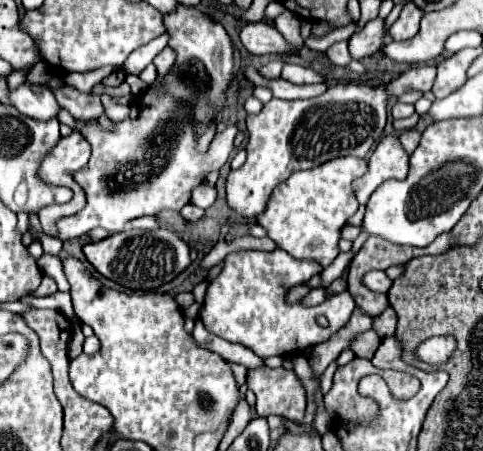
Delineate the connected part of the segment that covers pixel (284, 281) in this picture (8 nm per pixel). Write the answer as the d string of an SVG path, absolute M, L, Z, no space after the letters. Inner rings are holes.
M281 248L271 252L248 250L229 254L224 259L223 272L211 280L207 288L201 320L209 332L251 348L259 358L301 354L303 350L329 340L335 330L345 326L355 308L355 300L347 290L329 296L325 304L319 306L305 306L301 300L293 304L287 302L287 292L293 286L307 282L319 272L321 268L317 262L295 260ZM321 316L325 318L325 326L317 320Z

